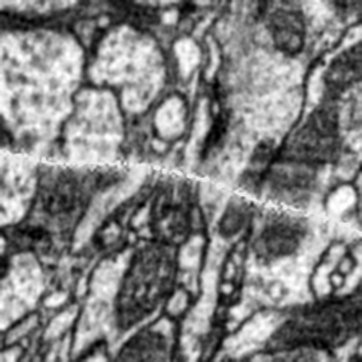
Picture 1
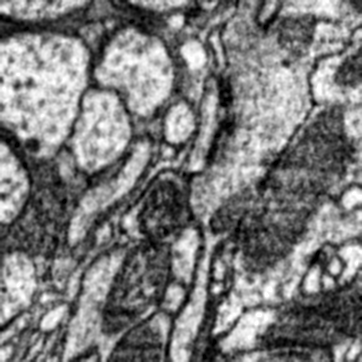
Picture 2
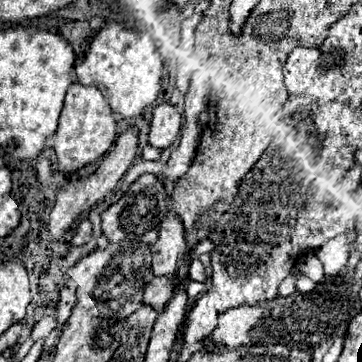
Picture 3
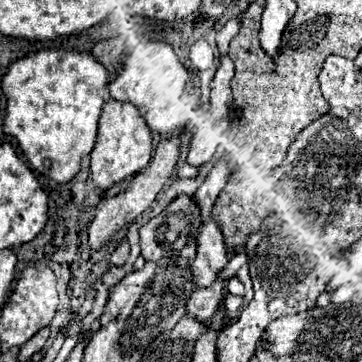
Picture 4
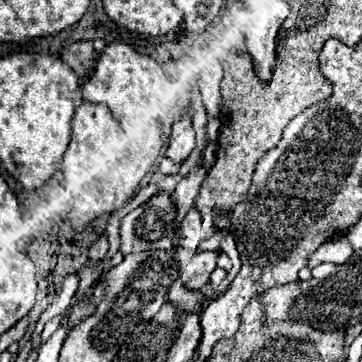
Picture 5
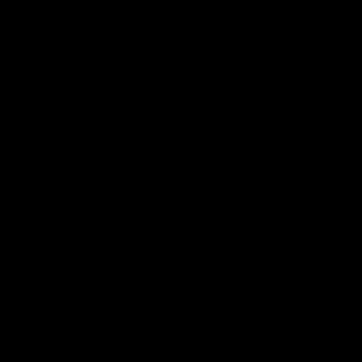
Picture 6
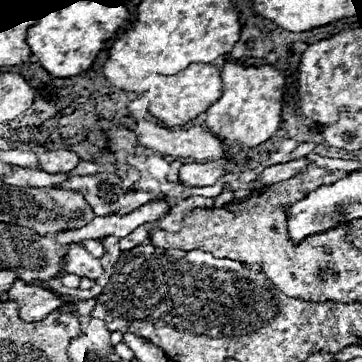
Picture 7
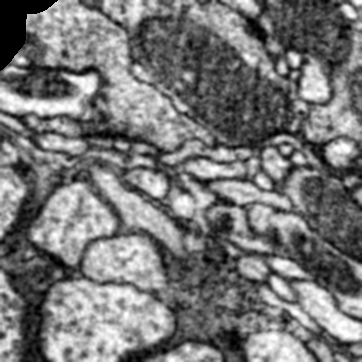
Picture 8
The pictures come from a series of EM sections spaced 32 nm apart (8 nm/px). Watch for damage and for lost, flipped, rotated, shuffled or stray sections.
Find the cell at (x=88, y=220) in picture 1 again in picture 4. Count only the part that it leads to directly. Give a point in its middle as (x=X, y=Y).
(x=123, y=209)

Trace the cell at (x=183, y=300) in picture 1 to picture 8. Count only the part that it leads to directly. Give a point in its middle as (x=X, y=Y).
(x=273, y=162)

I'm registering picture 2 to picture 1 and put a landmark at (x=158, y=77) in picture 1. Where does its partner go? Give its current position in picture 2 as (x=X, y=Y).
(x=165, y=79)

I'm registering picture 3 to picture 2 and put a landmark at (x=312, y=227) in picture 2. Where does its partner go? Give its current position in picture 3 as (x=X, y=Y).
(x=294, y=228)

